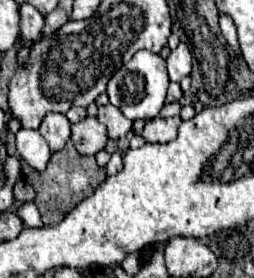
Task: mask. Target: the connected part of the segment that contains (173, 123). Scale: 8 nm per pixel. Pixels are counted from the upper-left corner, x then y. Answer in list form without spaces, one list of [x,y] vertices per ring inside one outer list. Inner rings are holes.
[[[180,115],[166,117],[166,119],[154,117],[154,119],[146,121],[146,127],[142,131],[142,137],[148,143],[170,143],[172,139],[176,139],[176,131],[178,131],[180,123],[182,123]]]

